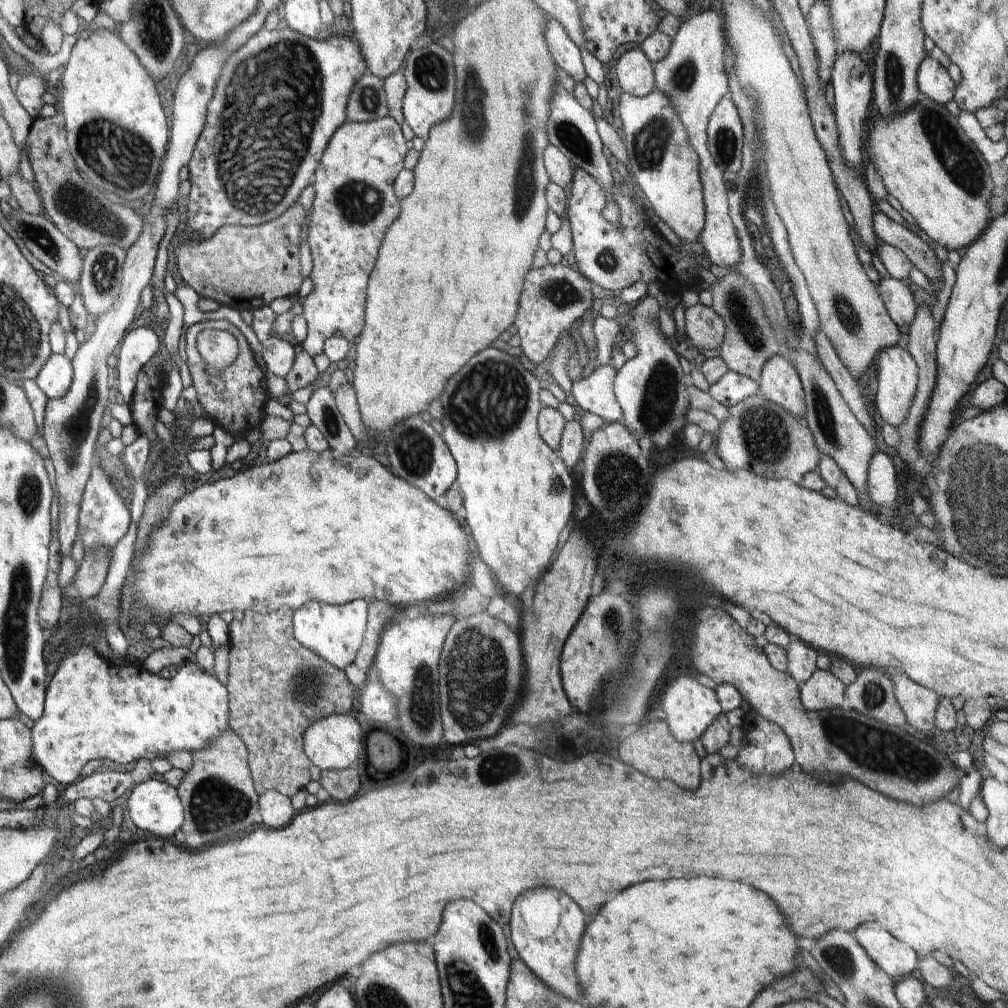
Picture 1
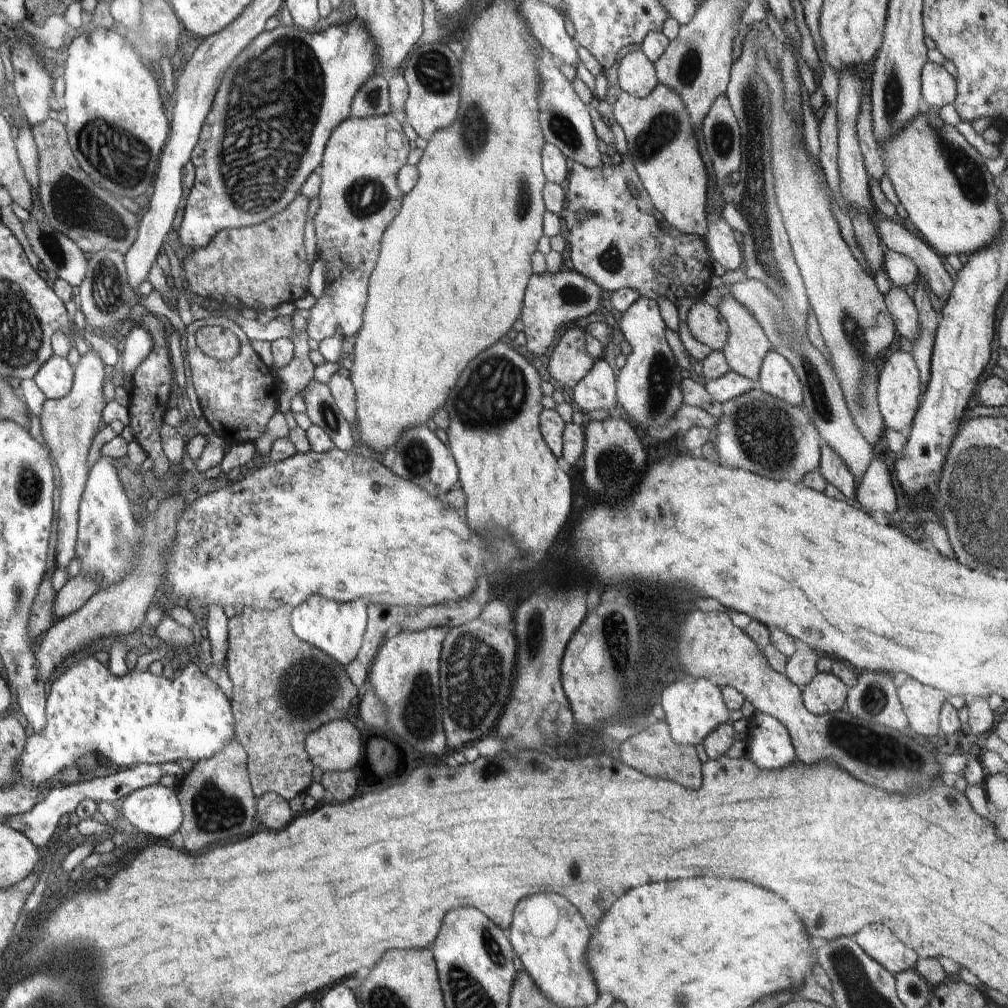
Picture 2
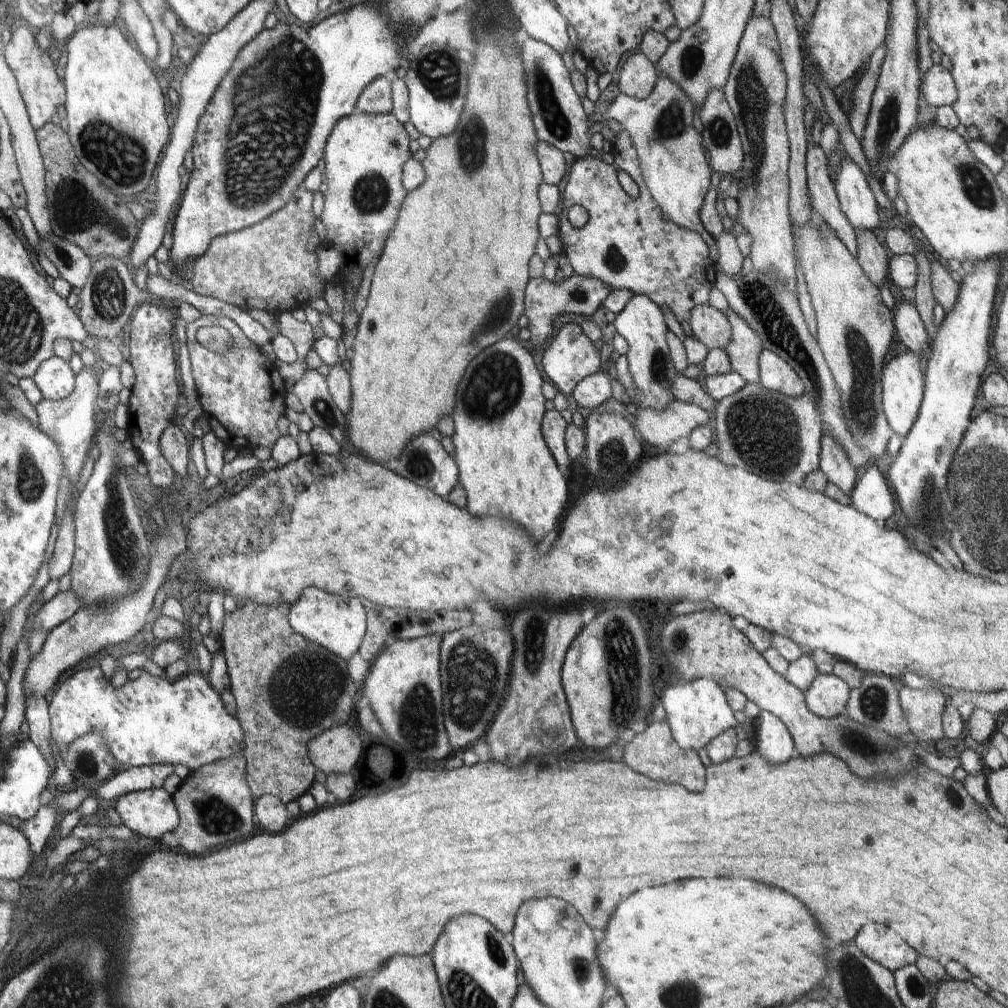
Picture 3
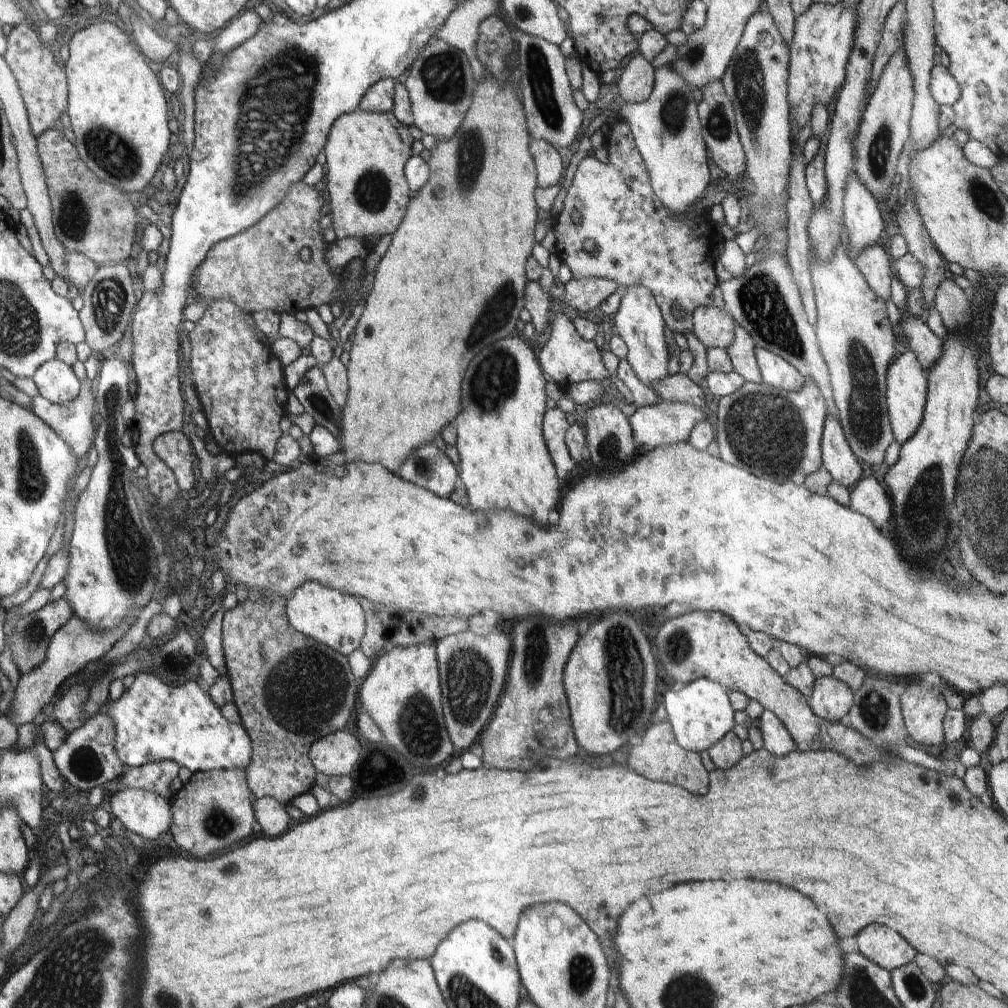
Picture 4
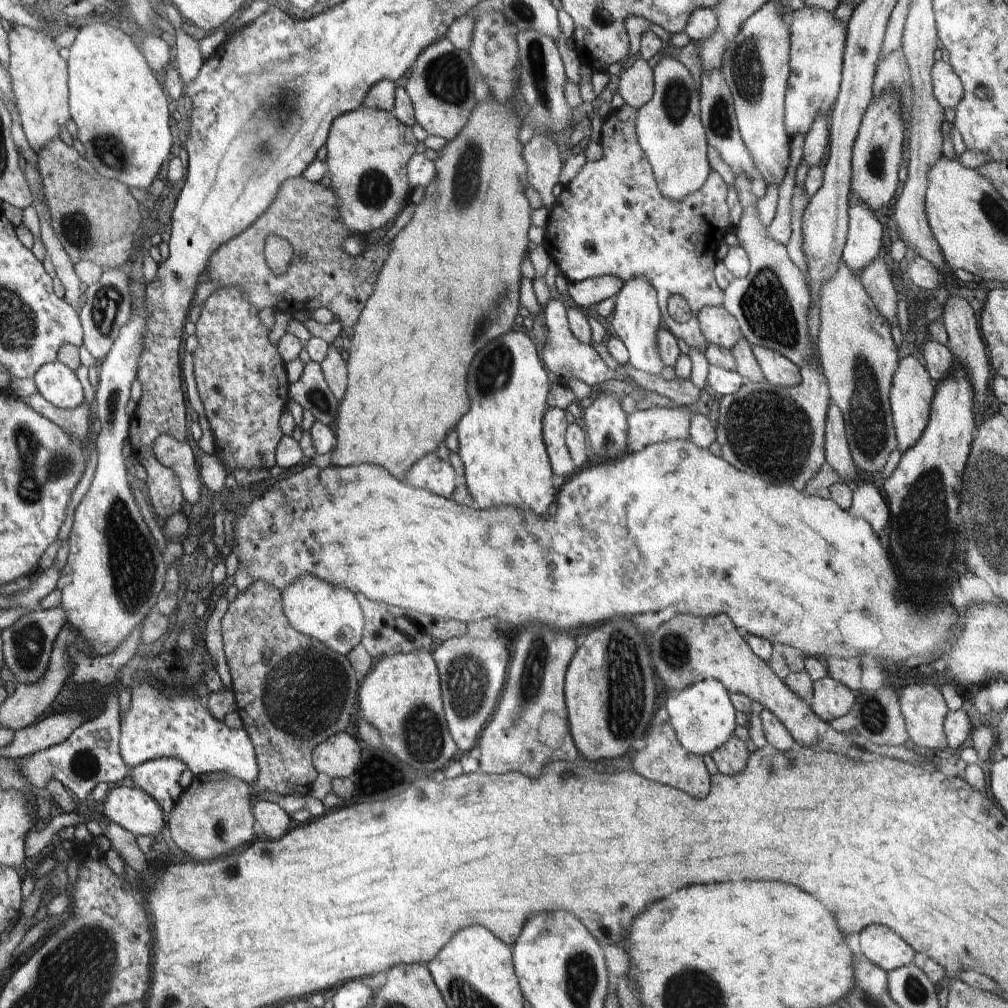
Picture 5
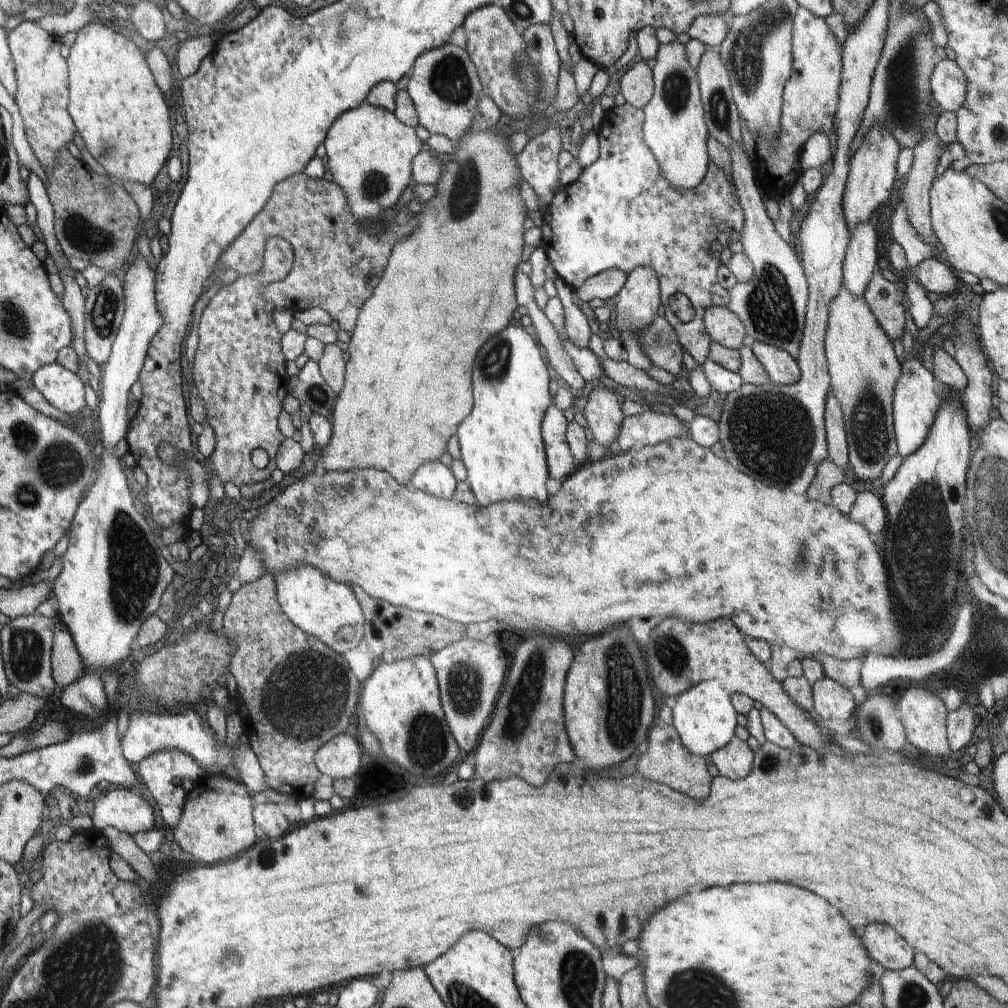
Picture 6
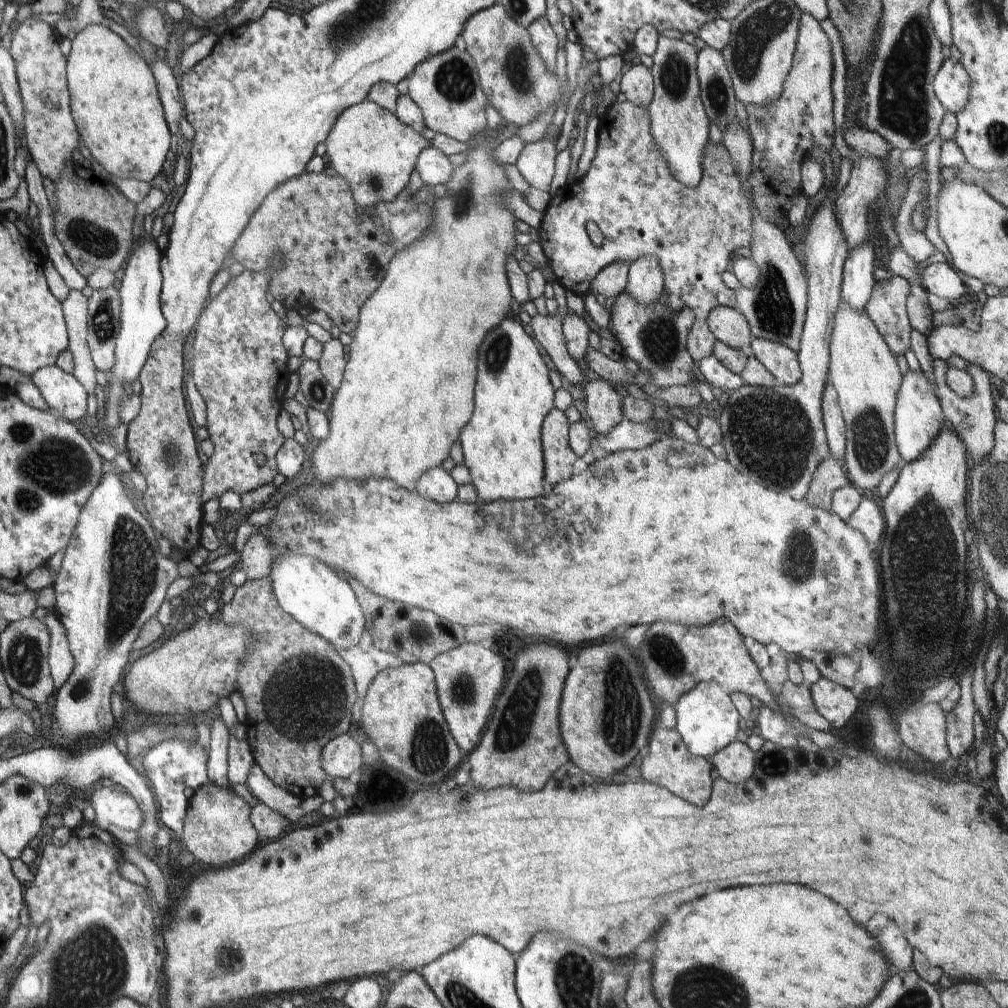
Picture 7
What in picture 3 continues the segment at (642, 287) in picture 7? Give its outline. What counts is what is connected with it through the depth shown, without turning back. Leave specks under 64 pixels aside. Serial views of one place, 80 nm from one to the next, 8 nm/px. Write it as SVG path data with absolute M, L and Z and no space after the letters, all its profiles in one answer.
M633 293L622 312L616 315L613 326L629 344L627 352L629 371L636 386L642 390L641 400L635 403L631 400L632 404L629 408L633 412L636 409L656 409L657 411L665 409L665 406L674 400L670 385L680 372L676 371L670 359L670 351L666 344L666 332L669 329L664 323L661 308L654 304L648 295Z

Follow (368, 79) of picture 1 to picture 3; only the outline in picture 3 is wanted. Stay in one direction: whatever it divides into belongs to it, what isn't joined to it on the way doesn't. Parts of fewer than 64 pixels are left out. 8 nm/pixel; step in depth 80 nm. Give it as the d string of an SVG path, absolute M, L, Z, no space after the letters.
M379 77L362 90L356 102L360 114L387 114L393 110L391 82Z

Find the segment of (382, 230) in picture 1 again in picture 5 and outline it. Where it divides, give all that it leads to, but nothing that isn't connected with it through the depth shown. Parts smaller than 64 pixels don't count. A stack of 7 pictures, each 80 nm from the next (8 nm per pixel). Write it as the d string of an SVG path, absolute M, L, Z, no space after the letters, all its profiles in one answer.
M360 106L352 112L337 116L331 124L327 141L327 157L324 161L333 191L339 200L339 213L348 232L366 235L376 228L392 226L402 210L409 204L412 186L408 180L407 164L416 153L418 141L412 129L404 126L393 112Z

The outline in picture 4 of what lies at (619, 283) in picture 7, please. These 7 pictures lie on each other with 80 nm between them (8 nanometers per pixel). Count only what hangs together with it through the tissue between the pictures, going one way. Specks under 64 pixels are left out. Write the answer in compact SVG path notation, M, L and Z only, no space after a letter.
M588 277L571 278L564 287L567 305L588 312L599 307L601 302L612 296L618 290L619 284L610 279Z

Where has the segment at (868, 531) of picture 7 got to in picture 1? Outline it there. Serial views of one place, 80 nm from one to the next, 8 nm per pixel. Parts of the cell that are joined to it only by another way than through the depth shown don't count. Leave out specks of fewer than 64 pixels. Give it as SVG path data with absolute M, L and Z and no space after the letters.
M877 450L874 452L868 464L867 478L870 500L880 508L895 507L899 481L894 464L887 454Z

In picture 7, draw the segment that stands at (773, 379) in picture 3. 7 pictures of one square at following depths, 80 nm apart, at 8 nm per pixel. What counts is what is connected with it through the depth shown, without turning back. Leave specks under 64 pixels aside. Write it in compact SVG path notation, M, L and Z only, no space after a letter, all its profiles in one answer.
M753 337L749 352L766 367L779 385L792 386L802 376L798 355L786 345Z

